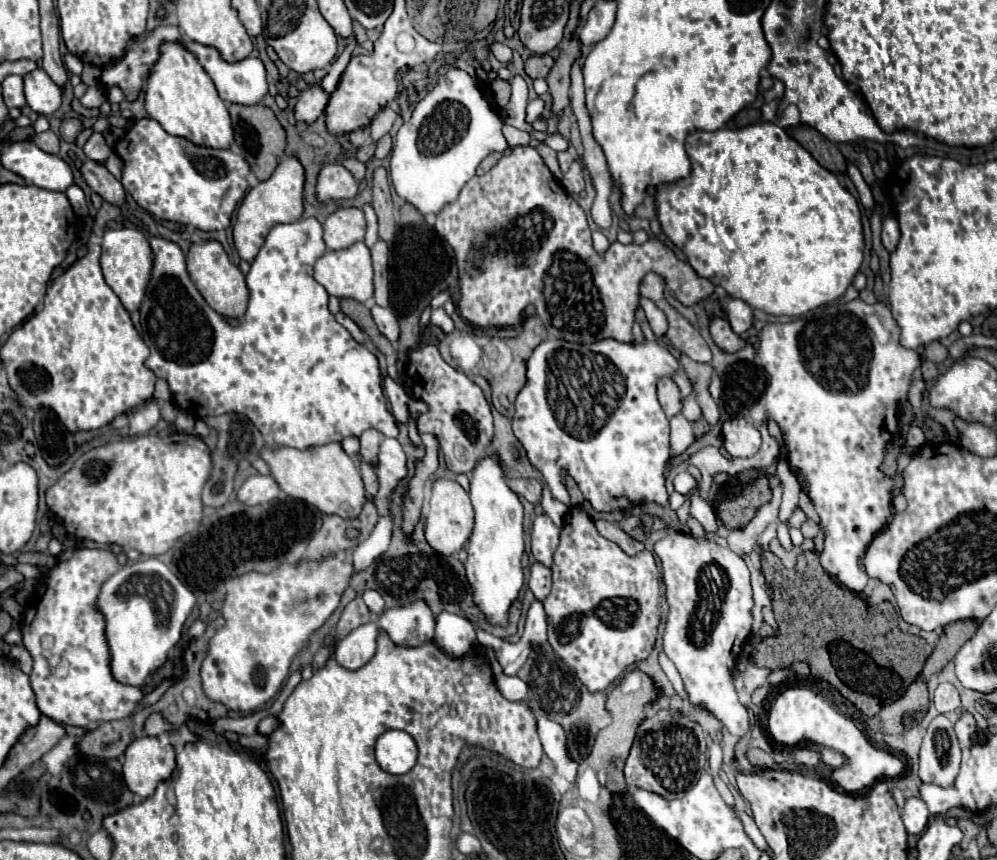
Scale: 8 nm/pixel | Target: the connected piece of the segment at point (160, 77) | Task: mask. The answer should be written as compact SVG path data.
M165 43L161 47L161 57L145 85L145 109L169 135L211 149L229 149L233 145L233 127L225 103L195 55L179 43Z

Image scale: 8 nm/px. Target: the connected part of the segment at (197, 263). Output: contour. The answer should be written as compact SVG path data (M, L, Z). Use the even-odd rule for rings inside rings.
M219 241L193 243L187 253L187 271L189 271L191 281L195 283L195 287L199 289L199 293L203 295L203 299L209 303L211 309L215 309L223 317L239 319L245 315L247 301L249 301L249 289L245 285L245 277L239 271L239 267L235 267L229 261L229 257Z

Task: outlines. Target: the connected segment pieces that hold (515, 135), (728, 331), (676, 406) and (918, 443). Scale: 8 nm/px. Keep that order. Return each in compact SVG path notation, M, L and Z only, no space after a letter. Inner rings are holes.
M503 125L503 135L507 139L507 143L511 147L517 147L517 145L529 145L531 141L531 135L527 131L521 131L521 129L515 129L511 125Z
M711 317L711 325L709 325L709 333L713 337L713 341L727 353L737 351L739 347L743 347L743 341L733 333L731 325L727 323L727 319L721 317Z
M659 387L657 393L659 393L661 407L663 407L663 411L665 411L665 415L667 415L669 419L681 411L681 405L683 405L683 403L681 403L679 387Z
M910 426L909 433L906 436L906 446L918 449L926 443L926 437L922 429L919 429L919 426Z

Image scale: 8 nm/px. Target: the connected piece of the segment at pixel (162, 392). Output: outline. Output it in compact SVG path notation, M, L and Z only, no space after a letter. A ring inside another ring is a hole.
M157 379L157 385L155 385L155 399L159 401L171 401L173 395L169 391L169 385L165 379Z

